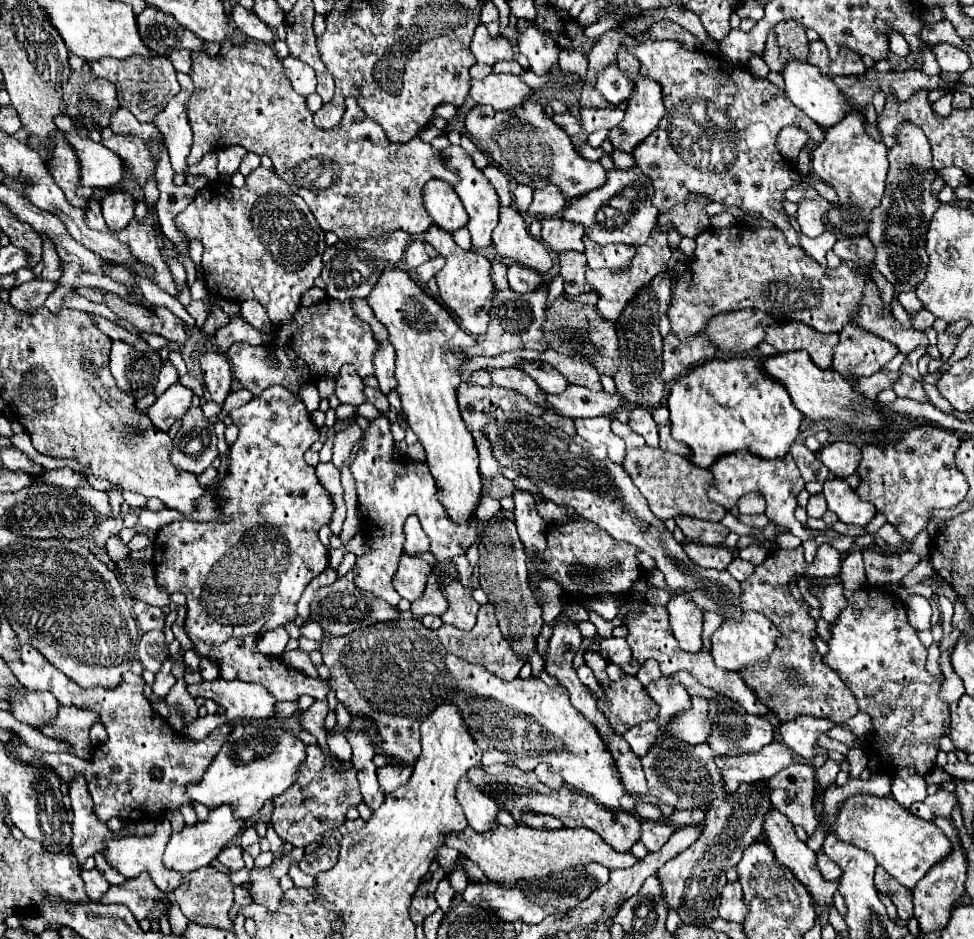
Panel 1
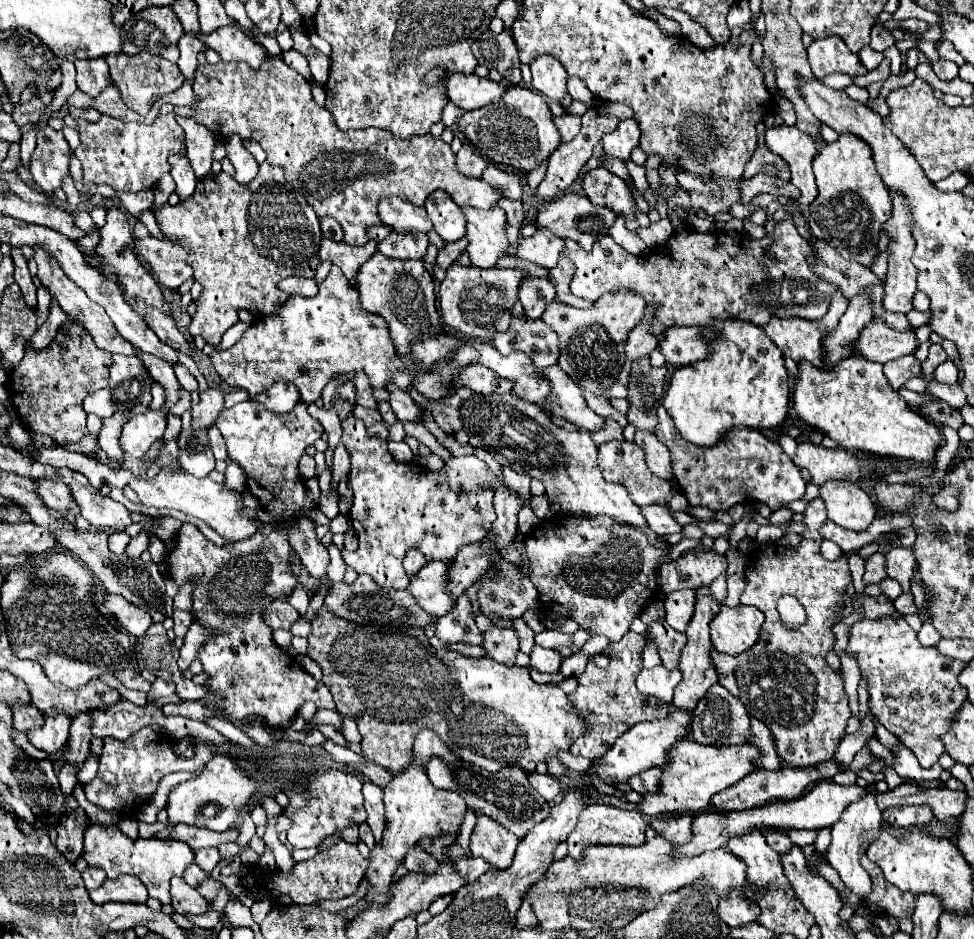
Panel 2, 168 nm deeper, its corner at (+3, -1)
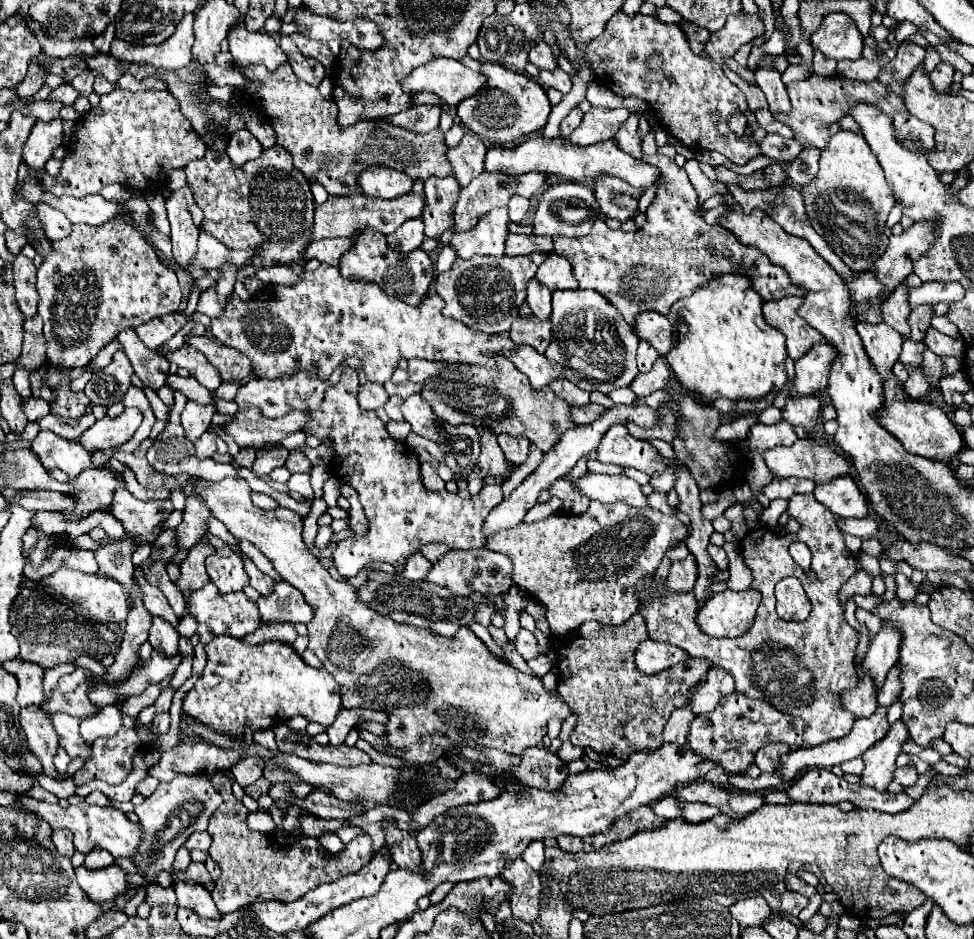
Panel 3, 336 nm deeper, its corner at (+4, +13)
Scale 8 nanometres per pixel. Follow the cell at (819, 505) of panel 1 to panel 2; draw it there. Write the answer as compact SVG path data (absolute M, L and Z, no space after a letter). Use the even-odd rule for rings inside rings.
M815 498L803 512L805 530L799 534L799 546L785 548L781 544L769 544L765 550L757 548L749 554L749 566L745 570L747 586L741 594L741 604L755 606L765 614L759 640L739 656L719 654L713 648L709 650L719 684L745 704L749 716L767 724L775 736L779 756L787 764L799 768L831 760L837 744L847 734L845 728L851 718L843 678L825 660L835 644L831 628L837 616L843 614L851 572L847 554L835 562L821 556L819 548L823 536L819 528L825 520L825 506L821 498ZM785 594L793 594L805 606L807 624L799 630L787 630L779 618L777 600Z

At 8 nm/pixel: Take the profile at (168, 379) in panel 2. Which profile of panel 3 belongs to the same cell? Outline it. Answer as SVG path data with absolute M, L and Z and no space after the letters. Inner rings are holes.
M168 374L168 386L174 392L180 390L182 394L186 394L188 400L194 400L198 404L214 404L214 400L210 398L210 390L200 386L192 376L190 378L182 378L178 374Z

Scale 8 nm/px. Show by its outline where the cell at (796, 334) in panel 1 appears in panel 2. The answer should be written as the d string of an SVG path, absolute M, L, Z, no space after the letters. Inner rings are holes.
M837 290L831 298L831 306L829 306L829 312L825 314L825 318L821 320L805 320L805 318L777 318L773 316L765 326L765 334L781 348L781 352L789 358L793 358L795 362L801 362L801 360L807 360L811 362L815 368L821 368L821 338L825 336L825 332L831 332L835 326L837 326L837 320L843 316L843 312L847 310L849 306L849 300L843 296L841 290Z

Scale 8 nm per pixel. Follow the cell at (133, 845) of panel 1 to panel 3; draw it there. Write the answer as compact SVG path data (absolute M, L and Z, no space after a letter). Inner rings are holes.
M176 880L174 892L178 896L178 906L190 908L204 918L220 918L220 910L216 908L210 892L204 886L196 886L196 882Z

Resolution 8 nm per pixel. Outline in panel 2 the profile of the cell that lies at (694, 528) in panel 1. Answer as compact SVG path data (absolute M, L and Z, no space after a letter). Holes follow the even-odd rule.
M649 504L649 506L641 508L641 514L645 516L647 526L649 526L655 534L659 534L659 536L667 536L667 534L681 532L681 526L671 518L671 514L669 514L663 506Z

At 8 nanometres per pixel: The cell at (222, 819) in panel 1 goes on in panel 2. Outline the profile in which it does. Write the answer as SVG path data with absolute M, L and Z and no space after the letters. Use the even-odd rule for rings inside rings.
M91 824L85 830L85 844L83 854L85 862L89 866L99 866L107 872L107 878L117 878L123 874L137 876L145 886L149 896L159 898L163 904L169 904L169 880L173 876L181 876L183 870L193 862L193 848L187 842L181 840L143 840L143 838L129 838L123 834L115 824L113 826L101 826Z

